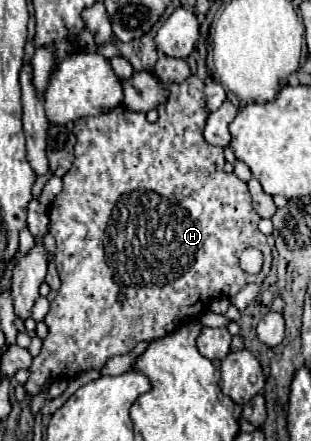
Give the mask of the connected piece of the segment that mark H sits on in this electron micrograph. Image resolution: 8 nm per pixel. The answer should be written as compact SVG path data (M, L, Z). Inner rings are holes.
M189 76L181 84L167 84L167 88L169 88L169 100L157 108L159 110L159 120L153 122L153 124L145 120L145 114L127 110L125 106L117 106L111 112L105 112L105 114L95 116L95 118L79 118L75 122L75 128L73 128L73 132L77 136L75 160L73 160L73 166L69 168L69 172L63 176L61 194L53 200L51 210L49 210L49 218L51 218L49 232L55 236L55 242L57 242L55 260L57 260L57 272L59 272L59 278L61 278L61 288L59 288L59 292L57 292L55 300L51 302L51 308L49 308L49 312L45 316L45 324L49 328L49 334L43 340L43 348L41 348L39 356L33 358L33 364L29 368L31 376L29 376L27 384L25 384L25 390L29 394L37 394L41 390L41 386L45 384L47 376L57 376L57 378L71 380L77 374L87 372L87 370L93 370L93 368L101 370L103 364L111 356L129 352L141 340L157 340L157 338L163 338L165 334L171 334L175 328L197 320L199 314L207 308L207 304L213 298L221 298L221 296L233 298L245 284L249 284L249 282L261 284L267 278L269 270L271 270L271 248L267 244L267 236L261 234L261 230L257 228L261 218L253 210L251 194L247 190L247 184L243 180L239 180L235 174L225 174L223 172L223 164L225 164L223 148L211 146L203 138L203 126L205 126L207 116L209 116L209 112L205 108L205 98L203 98L203 82L197 76ZM249 246L261 250L263 256L265 256L263 268L255 276L251 276L251 274L247 274L247 272L243 272L239 268L239 256ZM119 292L127 294L127 300L123 304L117 302Z

